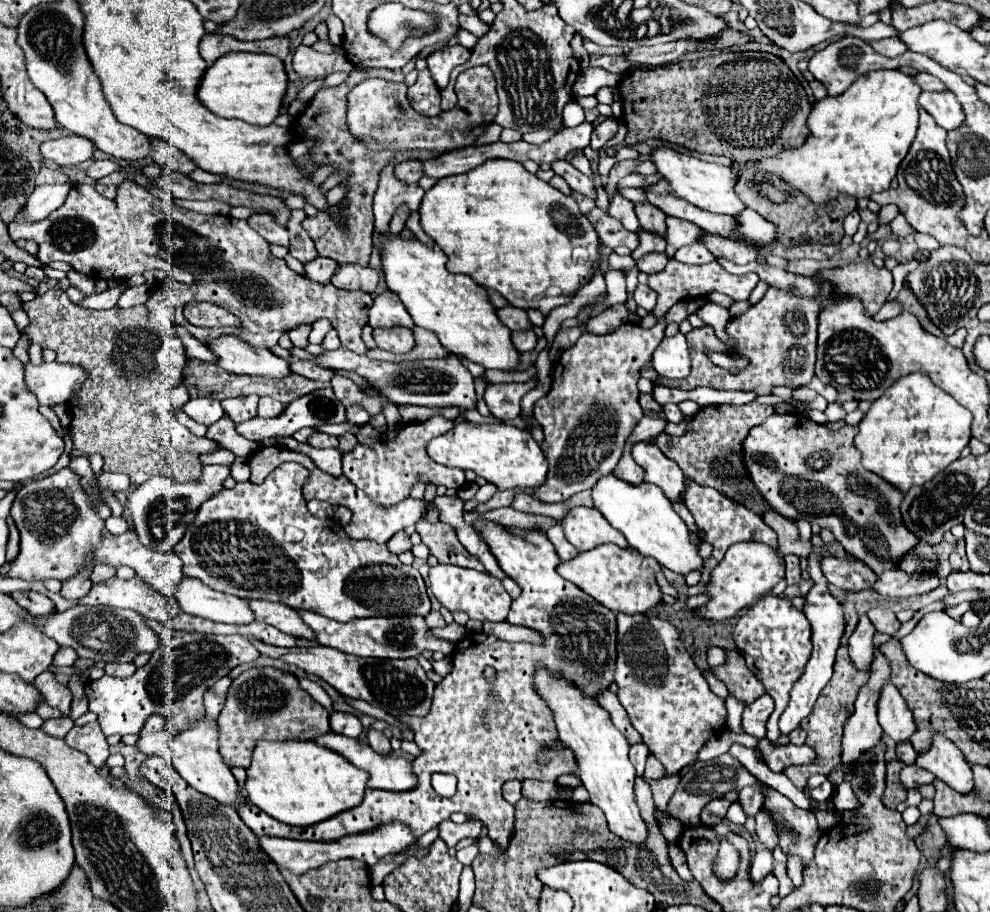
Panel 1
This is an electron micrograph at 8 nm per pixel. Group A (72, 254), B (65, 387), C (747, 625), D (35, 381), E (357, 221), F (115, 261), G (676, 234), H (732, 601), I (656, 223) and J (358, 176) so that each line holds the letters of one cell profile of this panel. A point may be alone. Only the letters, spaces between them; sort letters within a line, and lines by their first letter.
A F
B D
C
E J
G
H
I

